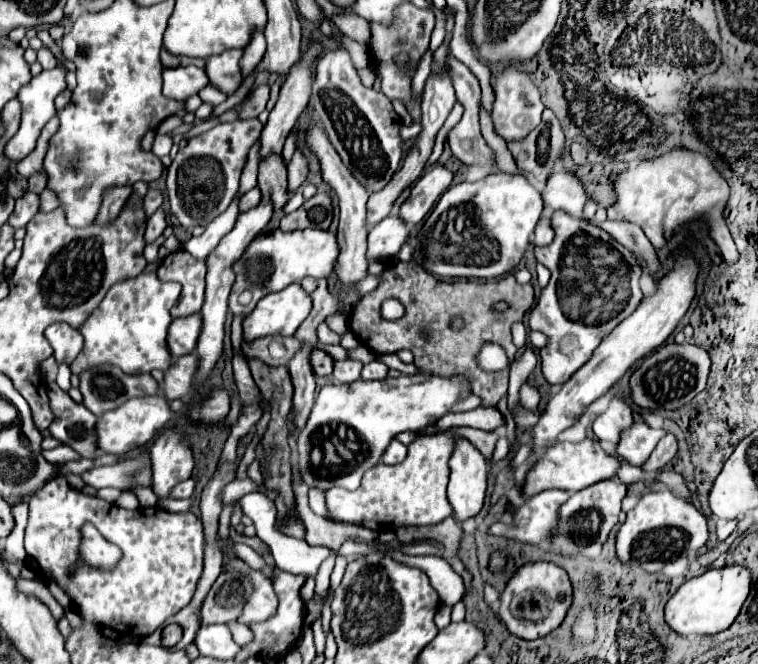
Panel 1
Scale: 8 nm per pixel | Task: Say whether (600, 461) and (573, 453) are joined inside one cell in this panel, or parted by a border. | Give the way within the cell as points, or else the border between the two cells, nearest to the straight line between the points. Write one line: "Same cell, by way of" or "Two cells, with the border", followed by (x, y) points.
Same cell, by way of (582, 468)

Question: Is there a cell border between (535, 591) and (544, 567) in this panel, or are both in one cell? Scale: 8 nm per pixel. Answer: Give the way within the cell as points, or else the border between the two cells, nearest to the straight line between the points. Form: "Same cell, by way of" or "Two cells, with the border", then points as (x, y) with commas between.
Same cell, by way of (535, 579)

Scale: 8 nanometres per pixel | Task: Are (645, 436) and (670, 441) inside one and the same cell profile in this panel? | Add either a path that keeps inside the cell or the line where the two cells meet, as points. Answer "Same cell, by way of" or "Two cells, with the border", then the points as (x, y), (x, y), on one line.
Two cells, with the border (640, 467), (646, 463), (658, 442), (667, 433)

